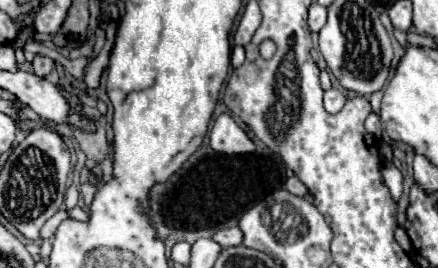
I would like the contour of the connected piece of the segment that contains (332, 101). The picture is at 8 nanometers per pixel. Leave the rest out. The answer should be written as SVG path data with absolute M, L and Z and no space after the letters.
M330 88L330 90L324 92L324 108L326 108L330 114L338 112L338 110L344 106L344 102L346 102L346 96L344 96L338 88Z

